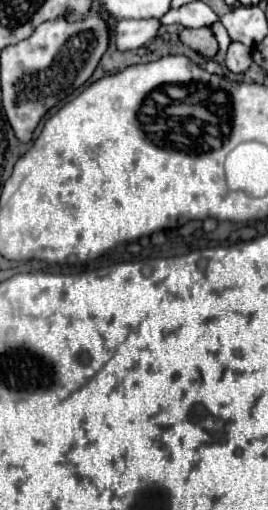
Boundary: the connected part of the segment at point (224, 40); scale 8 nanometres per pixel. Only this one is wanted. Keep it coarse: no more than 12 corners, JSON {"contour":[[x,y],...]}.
{"contour":[[213,23],[211,29],[219,41],[219,55],[223,61],[229,49],[231,37],[221,23]]}

